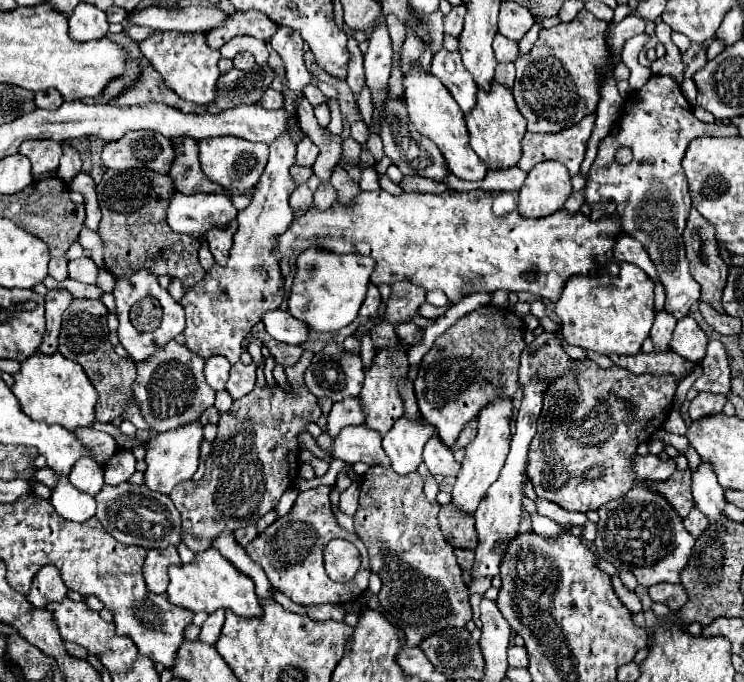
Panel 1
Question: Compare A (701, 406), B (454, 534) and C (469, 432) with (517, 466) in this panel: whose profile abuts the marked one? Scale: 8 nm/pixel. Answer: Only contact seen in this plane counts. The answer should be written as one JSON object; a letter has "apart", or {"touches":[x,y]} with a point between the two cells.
{"A":"apart","B":{"touches":[476,531]},"C":"apart"}

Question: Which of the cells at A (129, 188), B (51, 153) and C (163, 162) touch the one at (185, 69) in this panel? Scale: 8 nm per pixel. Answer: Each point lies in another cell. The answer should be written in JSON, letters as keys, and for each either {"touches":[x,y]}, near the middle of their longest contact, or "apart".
{"A":"apart","B":"apart","C":"apart"}

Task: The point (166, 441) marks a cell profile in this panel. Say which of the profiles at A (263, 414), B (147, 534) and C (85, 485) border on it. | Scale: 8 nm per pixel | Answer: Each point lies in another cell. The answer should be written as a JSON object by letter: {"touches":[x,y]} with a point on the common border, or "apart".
{"A":{"touches":[178,484]},"B":{"touches":[155,490]},"C":"apart"}

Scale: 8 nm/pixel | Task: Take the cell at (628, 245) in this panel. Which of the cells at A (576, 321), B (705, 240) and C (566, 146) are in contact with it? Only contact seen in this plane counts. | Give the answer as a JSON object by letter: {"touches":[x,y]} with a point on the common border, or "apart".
{"A":{"touches":[639,268]},"B":"apart","C":"apart"}

